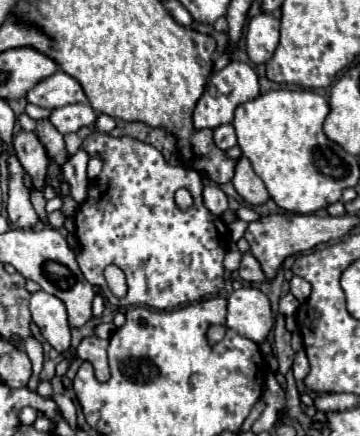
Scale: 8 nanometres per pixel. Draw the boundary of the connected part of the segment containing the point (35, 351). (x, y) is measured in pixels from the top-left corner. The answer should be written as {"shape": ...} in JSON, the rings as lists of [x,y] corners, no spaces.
{"shape":[[[32,336],[23,341],[23,348],[32,363],[32,375],[27,387],[32,391],[36,391],[39,383],[39,374],[43,369],[44,363],[42,344]]]}

